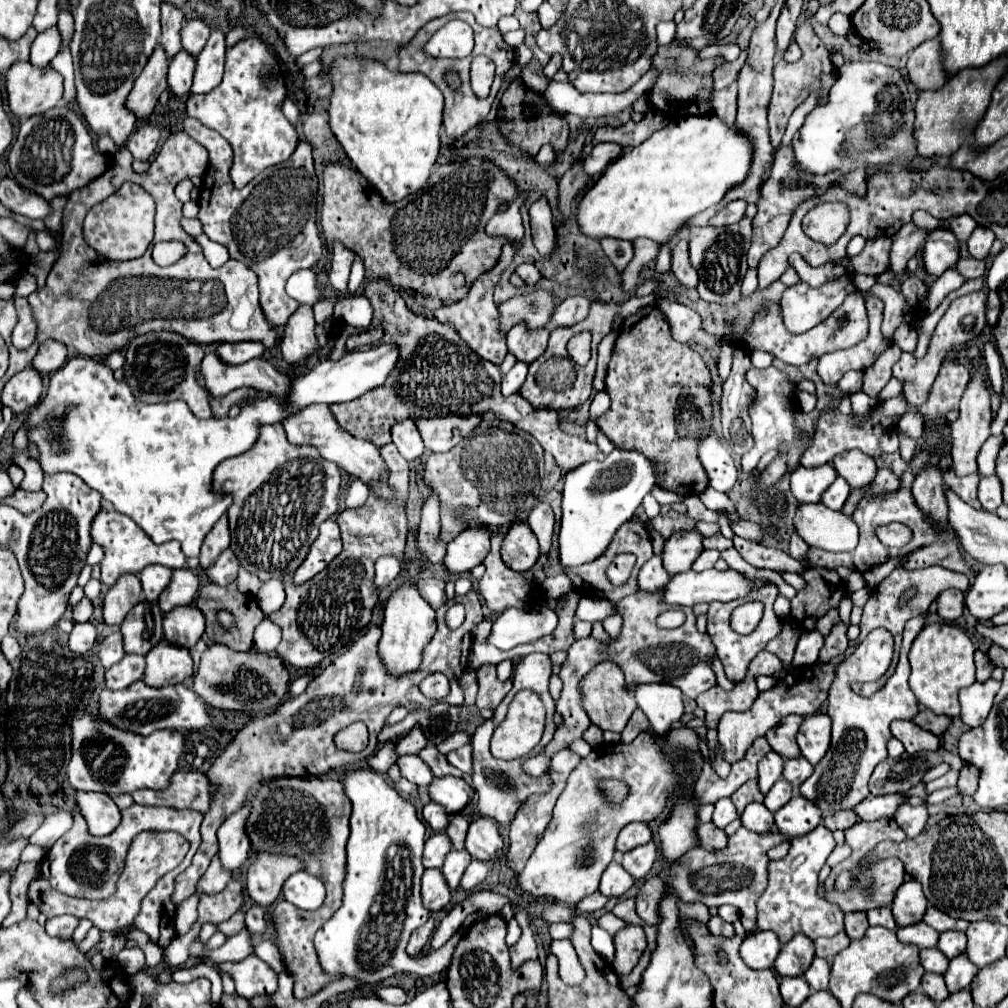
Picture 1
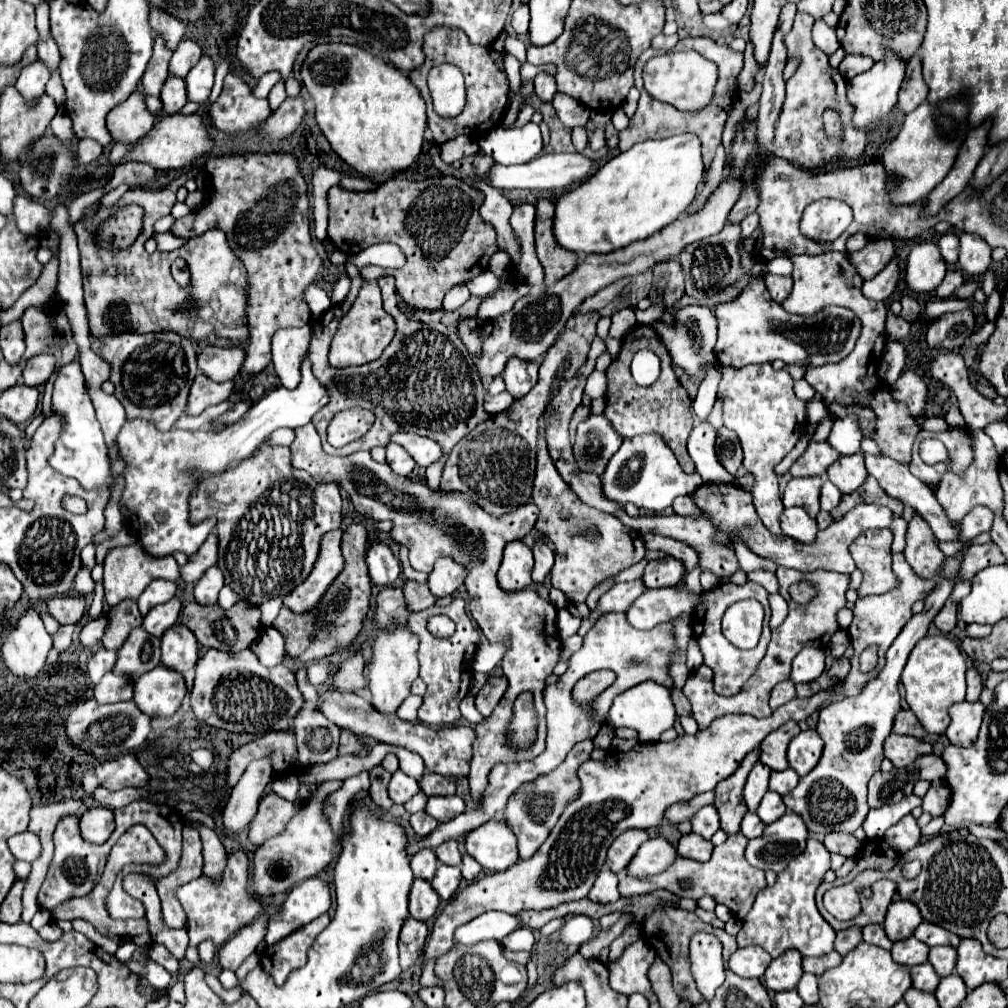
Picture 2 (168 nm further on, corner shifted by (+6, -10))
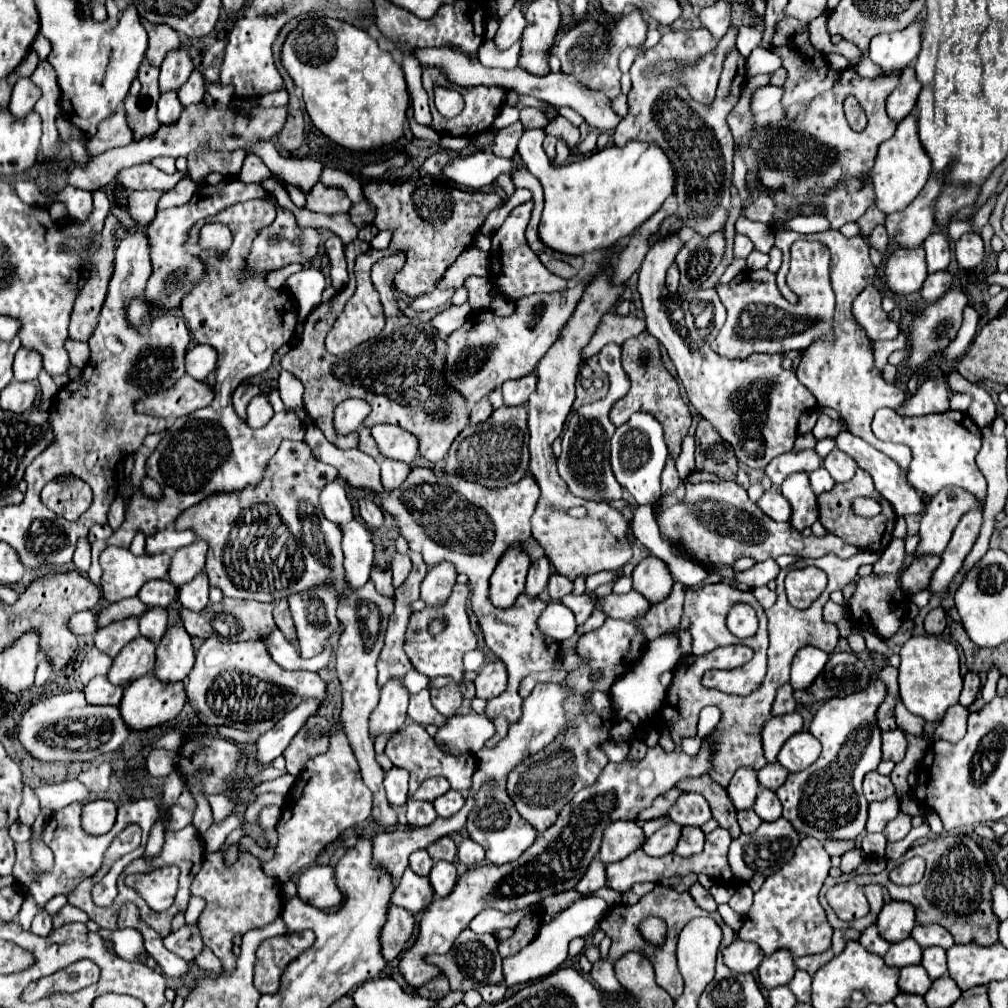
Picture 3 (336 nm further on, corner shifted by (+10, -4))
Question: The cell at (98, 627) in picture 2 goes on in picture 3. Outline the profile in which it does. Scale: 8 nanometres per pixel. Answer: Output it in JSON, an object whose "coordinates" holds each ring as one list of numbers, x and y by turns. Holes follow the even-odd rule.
{"coordinates":[[138,597,124,599,124,601,112,603,110,607,102,609,100,615,98,615,98,625,106,627,106,625,110,625,114,621,120,621,120,619,126,619,126,617,142,617,146,609,148,607]]}

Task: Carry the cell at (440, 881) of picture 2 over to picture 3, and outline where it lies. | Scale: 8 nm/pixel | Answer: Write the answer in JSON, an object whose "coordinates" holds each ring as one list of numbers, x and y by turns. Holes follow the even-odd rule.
{"coordinates":[[436,861,430,873,430,883,438,897,450,895,450,891,456,885,456,867,448,861]]}

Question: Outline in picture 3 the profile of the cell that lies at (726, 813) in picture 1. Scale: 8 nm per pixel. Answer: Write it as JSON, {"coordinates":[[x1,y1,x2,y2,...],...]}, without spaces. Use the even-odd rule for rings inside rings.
{"coordinates":[[684,793,676,799,676,805,672,805,672,811,668,811,668,817,680,825,700,827,712,817,712,813,704,797,698,793]]}

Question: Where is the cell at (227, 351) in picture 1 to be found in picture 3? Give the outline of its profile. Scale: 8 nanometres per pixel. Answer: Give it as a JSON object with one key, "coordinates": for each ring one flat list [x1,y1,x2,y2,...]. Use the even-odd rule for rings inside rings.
{"coordinates":[[196,345,186,353,186,373,198,381,204,381,216,369,216,351,208,345]]}

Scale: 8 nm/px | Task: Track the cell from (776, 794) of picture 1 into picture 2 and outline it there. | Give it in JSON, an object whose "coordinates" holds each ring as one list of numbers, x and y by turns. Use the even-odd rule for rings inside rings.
{"coordinates":[[768,791,764,795,764,799,762,799,762,803,760,803,760,807,758,807,756,813,762,819,762,823,768,825,768,823,780,819,786,813,786,807,784,807,784,801,782,801,782,797,778,793]]}

